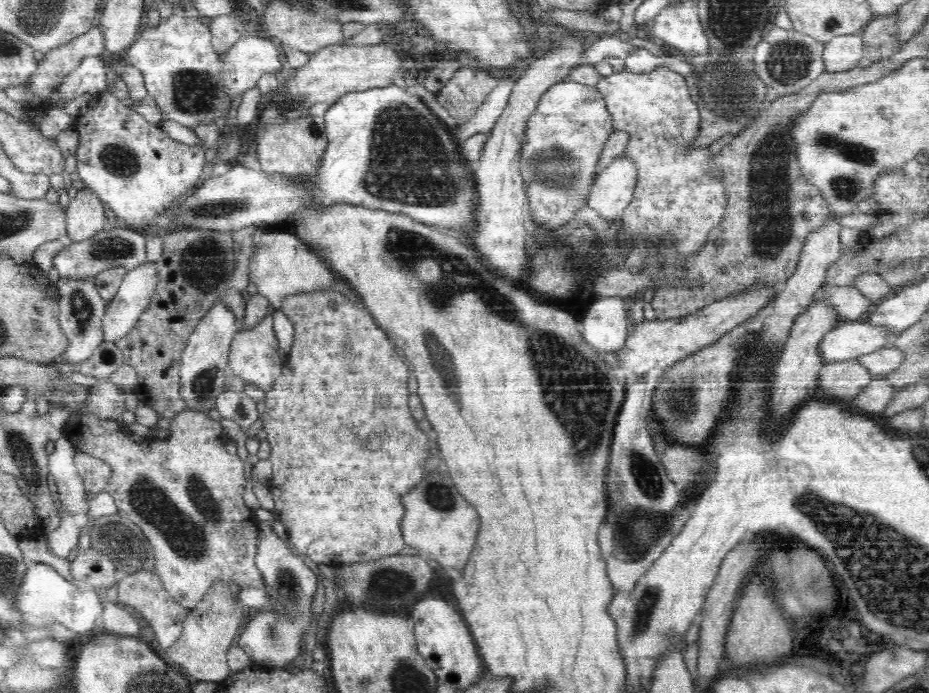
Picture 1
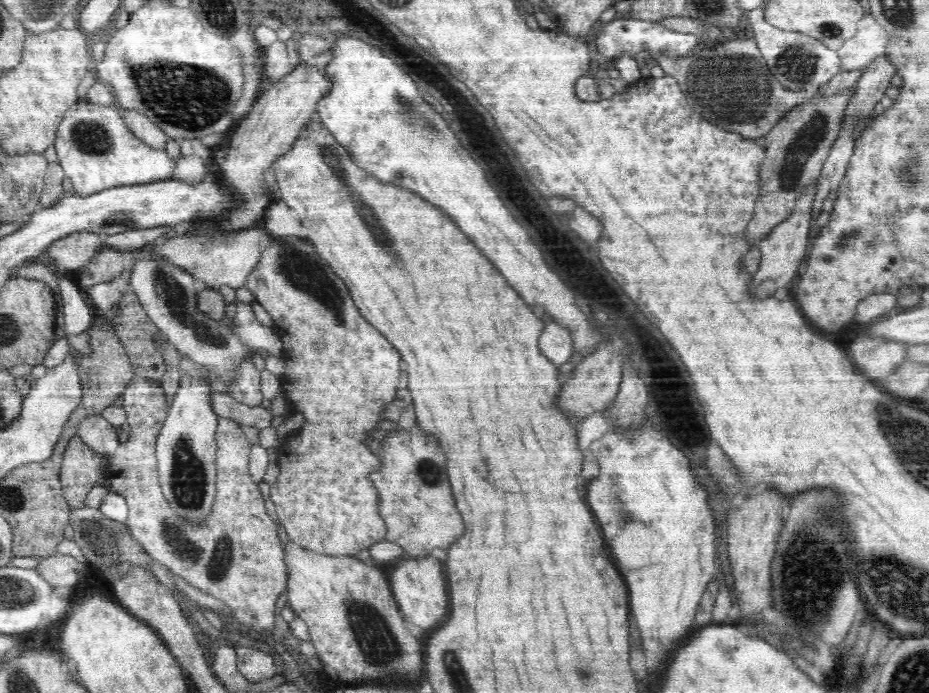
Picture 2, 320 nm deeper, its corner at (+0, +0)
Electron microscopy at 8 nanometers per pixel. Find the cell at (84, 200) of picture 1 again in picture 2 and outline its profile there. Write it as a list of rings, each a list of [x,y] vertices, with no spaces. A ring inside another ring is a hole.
[[[76,231],[55,241],[43,253],[43,259],[54,266],[62,266],[69,274],[76,274],[101,248],[99,234],[94,231]]]

